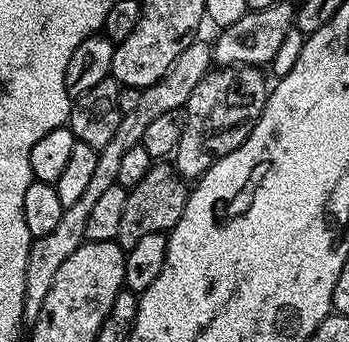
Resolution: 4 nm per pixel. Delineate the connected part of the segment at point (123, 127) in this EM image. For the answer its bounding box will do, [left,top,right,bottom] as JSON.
[22,38,212,325]

